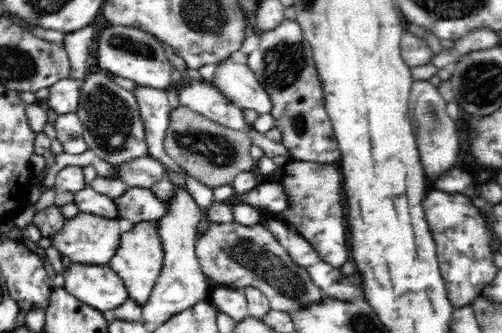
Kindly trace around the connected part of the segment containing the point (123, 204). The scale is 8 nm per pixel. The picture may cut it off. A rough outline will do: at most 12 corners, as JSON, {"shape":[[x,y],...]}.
{"shape":[[152,189],[113,199],[119,220],[158,221],[168,207]]}

